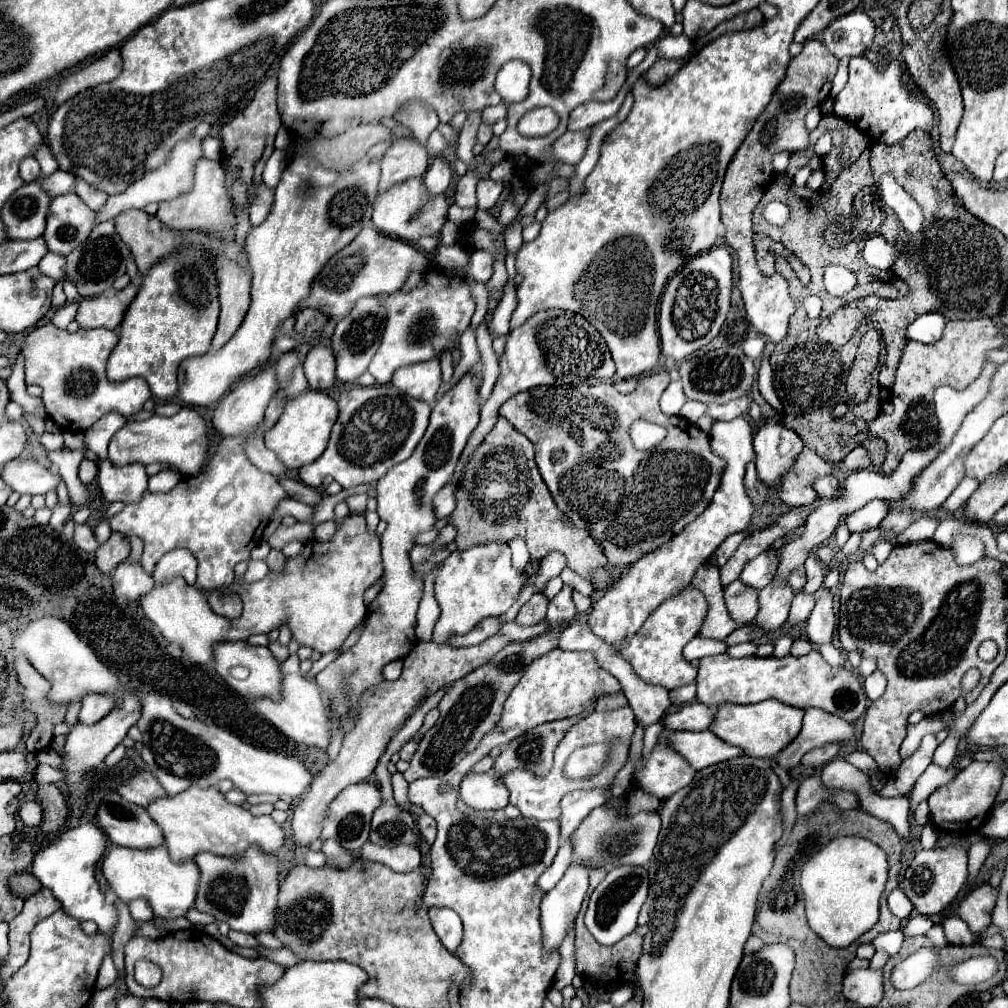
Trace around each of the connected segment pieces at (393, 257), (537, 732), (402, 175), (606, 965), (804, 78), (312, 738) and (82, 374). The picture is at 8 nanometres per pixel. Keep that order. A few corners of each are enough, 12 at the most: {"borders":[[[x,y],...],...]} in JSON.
{"borders":[[[365,226],[299,304],[341,320],[427,268],[413,244]],[[581,716],[547,722],[511,740],[495,758],[499,776],[543,776],[563,734]],[[397,138],[383,156],[379,192],[421,178],[427,150]],[[575,922],[577,972],[593,982],[633,984],[643,938],[599,944]],[[805,42],[731,158],[721,188],[725,240],[759,270],[751,214],[771,154],[809,147],[807,112],[837,60]],[[283,662],[279,700],[253,700],[255,712],[295,742],[329,746],[321,690]],[[53,324],[23,342],[25,382],[49,418],[85,432],[143,410],[141,377],[111,382],[115,330]]]}

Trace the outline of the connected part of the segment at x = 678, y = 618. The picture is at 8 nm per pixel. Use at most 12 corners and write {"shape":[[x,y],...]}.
{"shape":[[687,586],[653,610],[617,654],[647,684],[695,680],[685,644],[709,604]]}

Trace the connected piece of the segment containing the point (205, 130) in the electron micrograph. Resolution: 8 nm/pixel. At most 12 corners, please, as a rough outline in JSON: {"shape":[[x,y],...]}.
{"shape":[[207,122],[171,150],[167,164],[109,196],[95,224],[129,208],[171,200],[193,186]]}

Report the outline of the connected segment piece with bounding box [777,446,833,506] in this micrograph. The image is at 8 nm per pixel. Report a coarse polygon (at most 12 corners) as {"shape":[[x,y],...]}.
{"shape":[[805,446],[783,474],[777,496],[787,506],[811,504],[817,476],[833,468]]}

